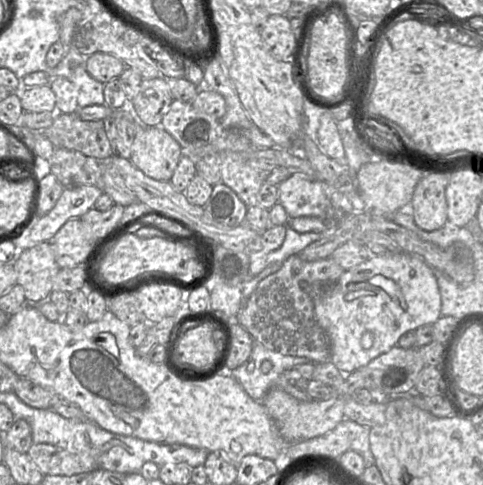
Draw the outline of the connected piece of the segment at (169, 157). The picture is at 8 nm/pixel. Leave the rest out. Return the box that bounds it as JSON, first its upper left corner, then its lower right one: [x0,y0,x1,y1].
[130,126,183,181]

